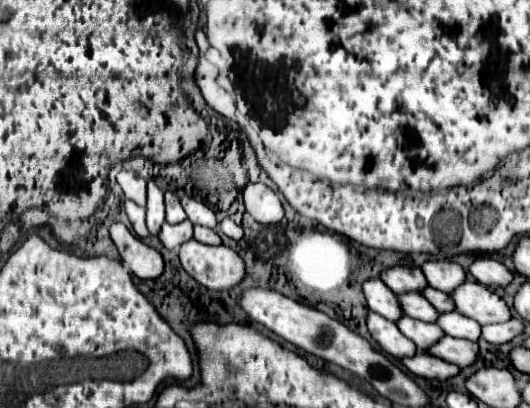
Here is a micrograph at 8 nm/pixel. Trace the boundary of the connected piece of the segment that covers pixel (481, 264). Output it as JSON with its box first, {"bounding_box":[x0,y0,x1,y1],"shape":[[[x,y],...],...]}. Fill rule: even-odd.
{"bounding_box":[469,257,513,289],"shape":[[[477,257],[469,265],[469,273],[475,277],[475,281],[479,281],[487,287],[493,287],[493,289],[505,287],[513,277],[511,271],[503,263],[489,259],[489,257]]]}

